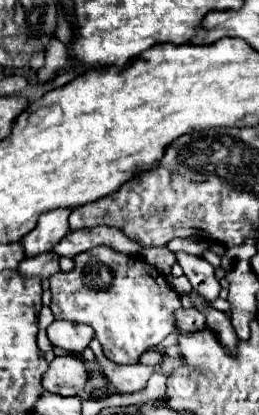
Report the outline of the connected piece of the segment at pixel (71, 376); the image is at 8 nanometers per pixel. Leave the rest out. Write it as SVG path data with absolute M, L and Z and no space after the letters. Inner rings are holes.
M77 355L55 357L43 375L43 387L59 395L81 395L87 383L87 369Z

